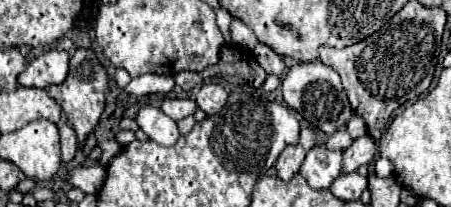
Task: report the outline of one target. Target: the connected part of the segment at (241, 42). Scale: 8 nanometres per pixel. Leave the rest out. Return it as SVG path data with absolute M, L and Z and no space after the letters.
M232 18L230 34L232 34L232 42L236 46L242 46L244 50L254 50L254 46L258 44L258 38L254 36L254 32L240 18Z

